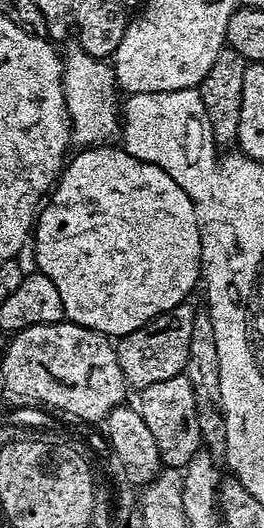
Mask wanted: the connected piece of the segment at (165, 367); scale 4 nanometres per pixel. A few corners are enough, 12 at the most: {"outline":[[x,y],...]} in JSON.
{"outline":[[181,303],[115,353],[132,389],[186,369],[196,309]]}

